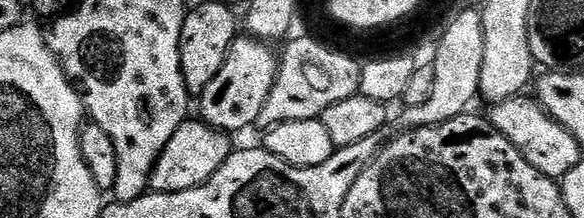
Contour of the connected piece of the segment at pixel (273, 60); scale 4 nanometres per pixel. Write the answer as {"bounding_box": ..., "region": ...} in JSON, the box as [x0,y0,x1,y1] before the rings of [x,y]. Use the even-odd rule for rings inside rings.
{"bounding_box":[200,36,280,132],"region":[[[250,36],[235,38],[229,52],[226,53],[224,68],[216,72],[212,84],[208,84],[208,88],[204,88],[204,92],[200,95],[201,121],[223,132],[246,130],[257,123],[260,108],[264,108],[264,100],[268,100],[268,92],[272,92],[272,84],[278,75],[280,61],[279,55],[273,54],[266,46],[269,45],[265,41],[255,40]]]}

